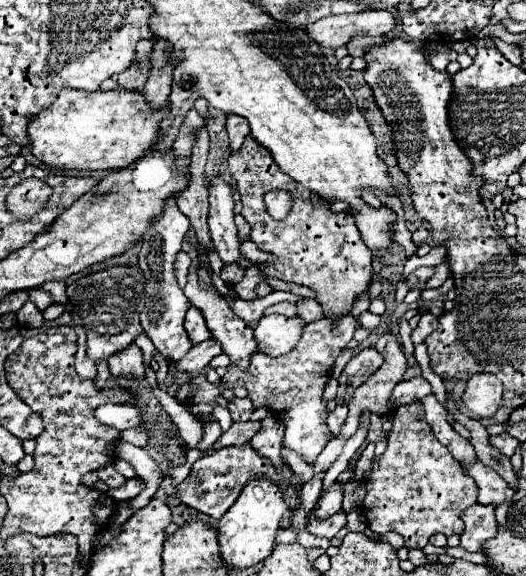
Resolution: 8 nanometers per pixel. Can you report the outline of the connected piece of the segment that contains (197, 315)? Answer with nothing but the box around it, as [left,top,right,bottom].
[185,306,211,344]

